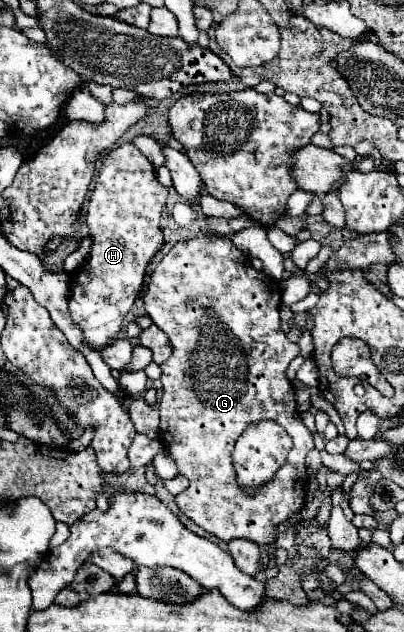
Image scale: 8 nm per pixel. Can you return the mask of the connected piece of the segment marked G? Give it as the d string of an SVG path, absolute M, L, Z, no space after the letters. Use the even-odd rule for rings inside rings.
M214 232L198 234L190 242L178 242L158 262L144 290L144 308L148 316L168 334L172 344L172 356L162 364L160 382L164 394L158 400L158 438L172 452L180 474L190 480L188 490L176 496L176 504L190 520L224 542L248 538L258 546L268 546L276 540L276 526L304 506L304 488L308 482L304 456L314 448L314 442L296 410L294 388L286 380L286 368L300 354L300 348L290 342L280 328L280 302L280 286L264 272L254 270L250 258L232 246L228 238ZM258 420L274 420L284 426L294 440L294 448L274 480L248 496L236 484L232 448L244 428Z

